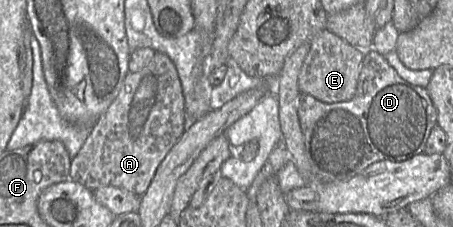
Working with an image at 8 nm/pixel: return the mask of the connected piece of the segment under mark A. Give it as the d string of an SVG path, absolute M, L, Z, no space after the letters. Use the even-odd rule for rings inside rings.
M155 52L151 61L140 71L127 74L119 94L97 119L83 146L71 159L69 179L92 191L113 186L141 197L147 191L158 166L184 131L184 97L177 69L166 54Z

